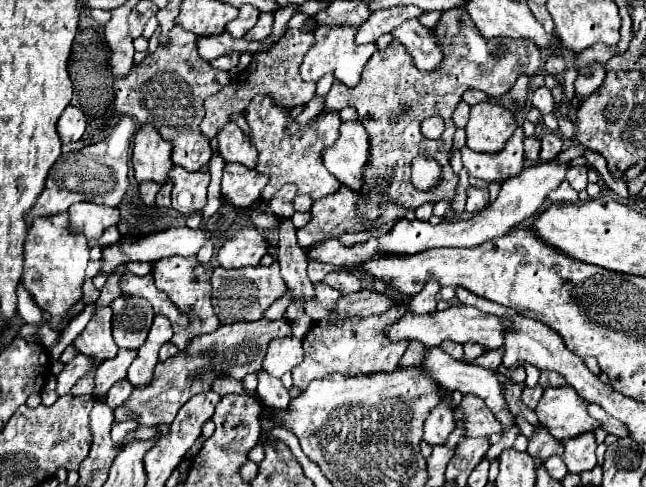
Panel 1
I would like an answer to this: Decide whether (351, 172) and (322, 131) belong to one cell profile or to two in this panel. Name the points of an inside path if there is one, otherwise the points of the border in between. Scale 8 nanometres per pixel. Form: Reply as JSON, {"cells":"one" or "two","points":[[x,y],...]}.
{"cells":"two","points":[[342,121],[339,137],[331,146],[321,152],[325,168],[342,185]]}

